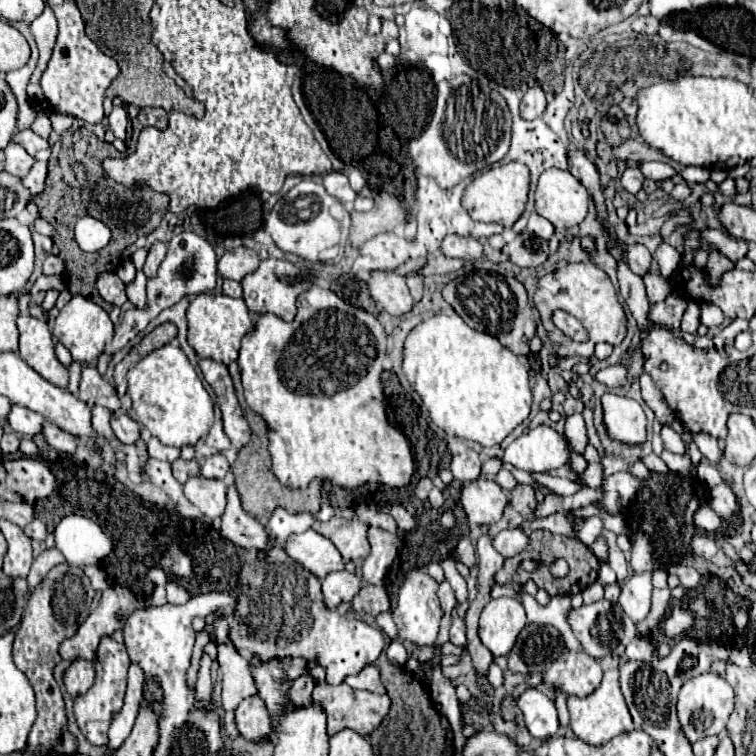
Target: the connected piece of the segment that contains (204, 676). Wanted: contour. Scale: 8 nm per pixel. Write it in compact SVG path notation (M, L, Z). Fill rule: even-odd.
M202 656L202 664L198 670L198 682L196 682L196 706L198 710L206 710L210 706L212 696L212 680L210 680L210 656Z

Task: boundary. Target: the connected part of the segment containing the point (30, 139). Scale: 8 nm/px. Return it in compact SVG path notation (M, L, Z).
M22 130L22 132L16 132L14 138L12 138L16 144L20 144L30 156L36 156L40 150L50 150L48 142L44 138L40 138L36 132L32 130Z

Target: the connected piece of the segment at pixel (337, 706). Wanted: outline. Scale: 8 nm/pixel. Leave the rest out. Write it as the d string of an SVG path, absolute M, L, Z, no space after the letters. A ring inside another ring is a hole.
M346 682L338 684L338 686L316 684L316 688L312 692L312 702L318 702L318 706L322 706L322 710L326 712L330 736L334 736L336 732L340 732L344 728L350 728L362 736L368 736L374 728L380 726L380 722L384 720L384 716L390 710L390 698L386 694L374 694L368 690L354 690Z

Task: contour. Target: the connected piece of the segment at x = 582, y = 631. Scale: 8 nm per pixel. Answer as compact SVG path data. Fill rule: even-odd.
M598 600L594 604L588 604L588 606L584 604L576 610L570 610L568 612L568 624L570 624L574 636L582 642L584 650L594 658L608 656L608 654L622 656L626 644L636 636L634 622L616 604L612 604L608 600Z

